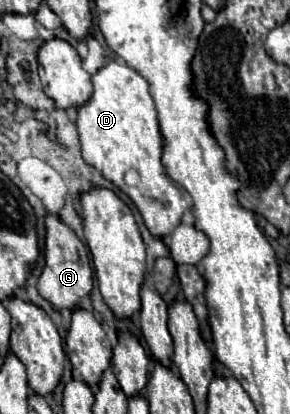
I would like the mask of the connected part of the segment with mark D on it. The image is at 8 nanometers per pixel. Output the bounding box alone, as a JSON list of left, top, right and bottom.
[77,62,193,238]

